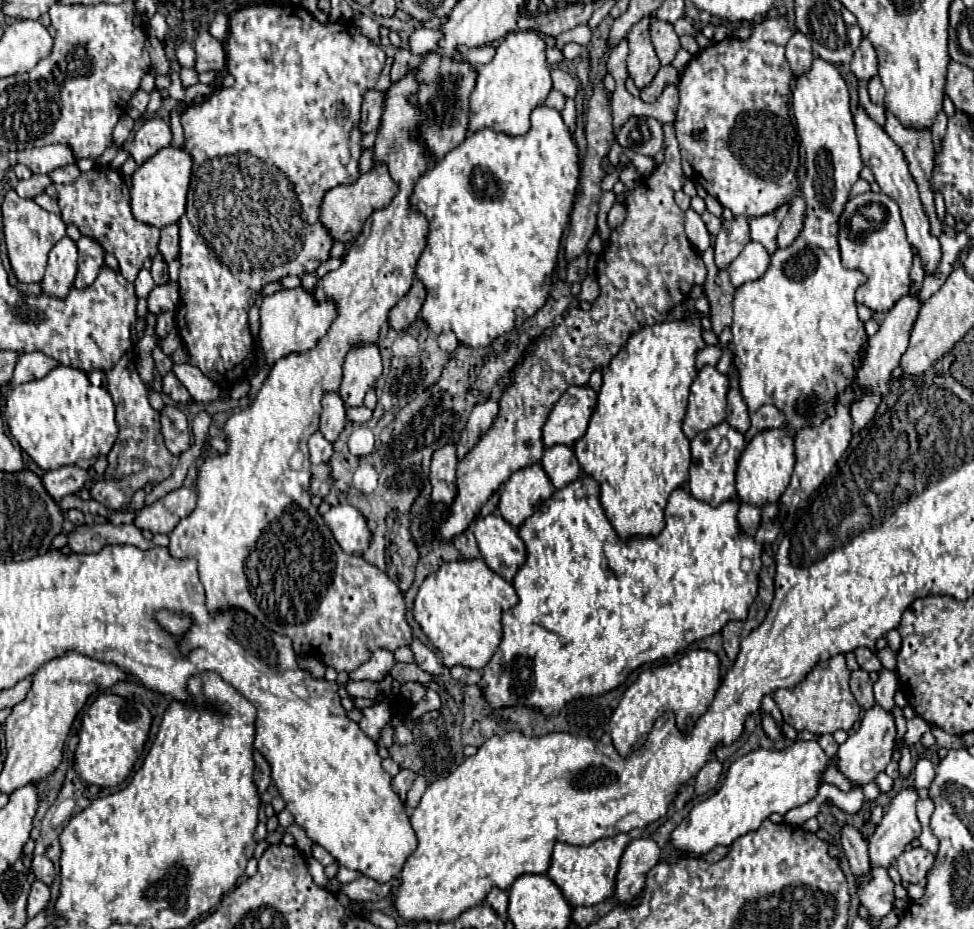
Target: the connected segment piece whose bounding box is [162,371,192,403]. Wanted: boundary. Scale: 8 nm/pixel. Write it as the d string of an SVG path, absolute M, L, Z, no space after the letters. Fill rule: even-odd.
M172 371L166 373L166 377L162 379L162 383L164 383L164 393L166 393L172 401L176 401L176 403L188 403L188 401L192 399L190 393L188 393L188 389L174 377Z

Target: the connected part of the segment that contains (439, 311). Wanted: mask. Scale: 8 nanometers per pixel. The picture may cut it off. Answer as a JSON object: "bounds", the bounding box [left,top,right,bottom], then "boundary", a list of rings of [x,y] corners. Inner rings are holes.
{"bounds":[410,107,580,347],"boundary":[[[536,107],[532,127],[524,135],[502,137],[504,141],[494,141],[492,129],[470,133],[418,179],[410,199],[410,207],[428,219],[426,247],[414,271],[426,287],[420,315],[434,333],[454,331],[458,341],[468,347],[490,345],[496,337],[520,327],[546,303],[562,231],[580,177],[578,149],[556,109]]]}

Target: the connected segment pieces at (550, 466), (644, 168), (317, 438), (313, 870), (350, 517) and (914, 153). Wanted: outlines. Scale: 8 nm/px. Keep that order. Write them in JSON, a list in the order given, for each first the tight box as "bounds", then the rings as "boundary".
[{"bounds":[540,445,580,489],"boundary":[[[554,445],[544,449],[540,465],[546,469],[546,475],[556,489],[566,487],[570,481],[580,477],[580,463],[568,445]]]},{"bounds":[623,148,656,178],"boundary":[[[623,148],[623,154],[631,160],[632,165],[636,168],[641,177],[647,178],[651,175],[652,171],[654,171],[656,164],[653,158],[638,155],[633,151],[629,151],[628,148]]]},{"bounds":[308,431,332,463],"boundary":[[[316,431],[308,439],[308,449],[310,449],[310,461],[312,463],[326,463],[332,455],[332,443],[326,441],[326,437],[322,437],[320,431]]]},{"bounds":[307,856,329,889],"boundary":[[[310,856],[307,859],[307,866],[309,873],[312,875],[314,882],[324,889],[326,889],[329,881],[328,877],[324,873],[324,867],[314,857]]]},{"bounds":[322,505,370,555],"boundary":[[[352,505],[330,507],[330,511],[326,511],[322,517],[342,551],[362,555],[362,551],[370,545],[370,531],[366,527],[366,519]]]},{"bounds":[886,113,944,237],"boundary":[[[886,113],[886,133],[890,135],[890,139],[902,149],[908,169],[918,185],[918,193],[920,193],[920,201],[924,205],[926,217],[930,221],[930,233],[934,237],[944,233],[944,225],[940,223],[938,215],[936,215],[936,207],[934,207],[934,195],[932,195],[932,187],[930,187],[930,177],[932,177],[932,169],[934,169],[934,147],[932,147],[932,139],[930,139],[930,131],[914,131],[914,129],[906,129],[892,113]]]}]

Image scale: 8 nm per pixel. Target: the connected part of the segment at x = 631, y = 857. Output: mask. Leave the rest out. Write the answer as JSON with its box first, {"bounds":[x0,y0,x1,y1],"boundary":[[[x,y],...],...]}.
{"bounds":[614,839,660,905],"boundary":[[[634,839],[624,849],[620,859],[616,883],[614,883],[614,899],[618,903],[628,905],[642,895],[646,887],[646,873],[660,861],[660,849],[652,839]]]}

